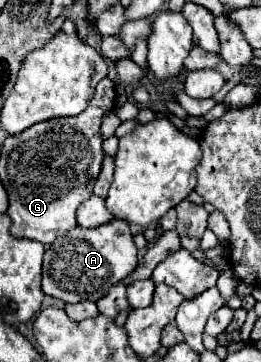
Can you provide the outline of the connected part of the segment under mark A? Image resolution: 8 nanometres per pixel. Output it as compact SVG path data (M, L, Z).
M112 219L96 229L74 227L66 237L60 237L44 253L42 291L44 295L62 299L64 303L98 301L106 291L126 279L138 265L138 249L130 225L122 219Z

